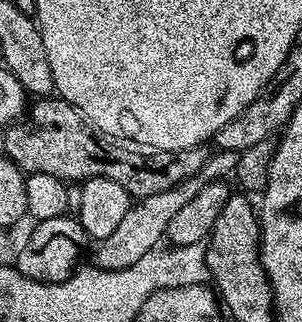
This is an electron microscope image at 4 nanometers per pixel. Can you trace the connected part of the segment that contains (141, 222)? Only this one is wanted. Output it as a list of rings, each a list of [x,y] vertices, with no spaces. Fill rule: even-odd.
[[[216,150],[209,153],[206,164],[202,164],[202,168],[198,172],[194,172],[194,176],[190,176],[184,182],[179,182],[177,186],[166,192],[158,192],[133,201],[131,208],[126,212],[125,218],[119,222],[118,228],[114,228],[114,232],[110,232],[110,236],[99,239],[97,246],[100,247],[96,250],[95,265],[102,267],[104,270],[121,270],[138,264],[138,260],[142,260],[142,256],[146,256],[146,252],[157,249],[165,241],[170,220],[174,220],[175,214],[189,200],[194,200],[194,196],[198,196],[198,192],[202,192],[202,188],[206,184],[218,182],[235,175],[239,159],[240,154],[238,152]]]

